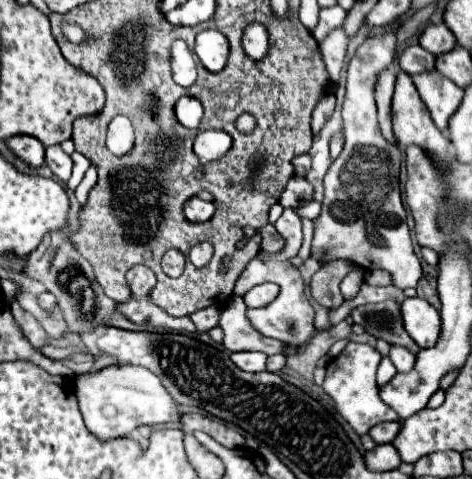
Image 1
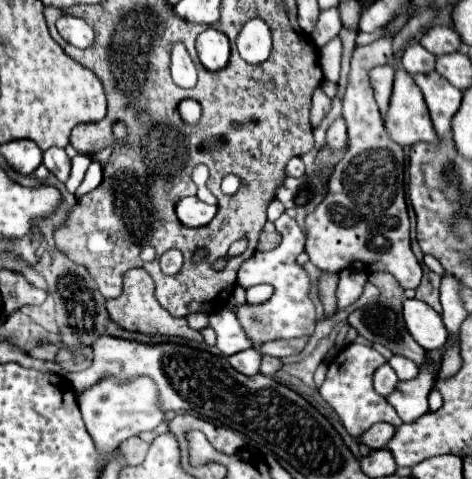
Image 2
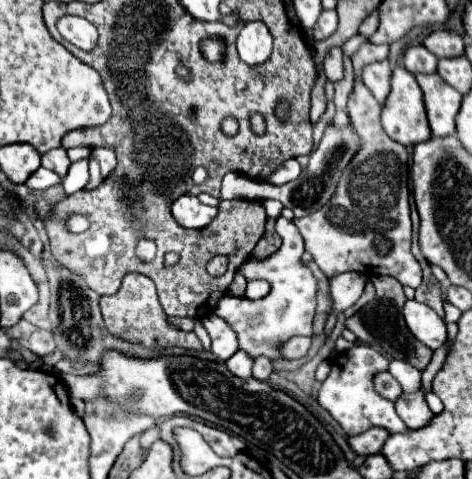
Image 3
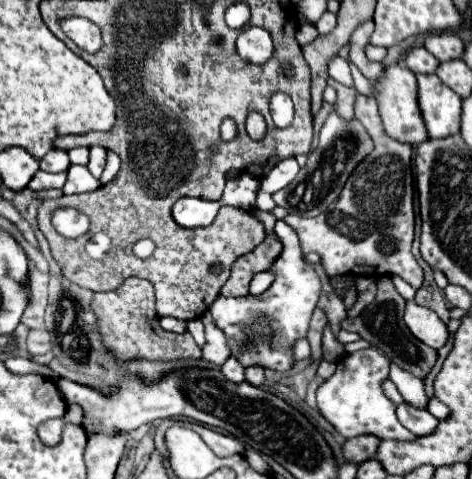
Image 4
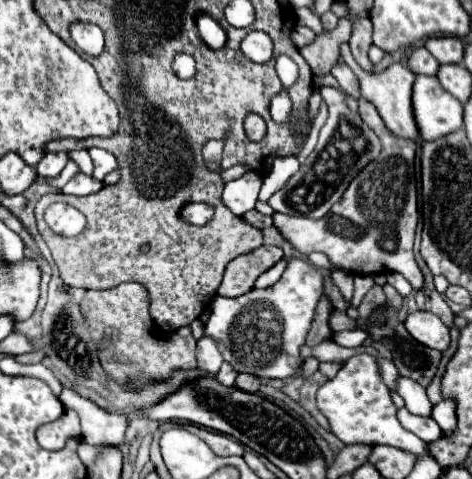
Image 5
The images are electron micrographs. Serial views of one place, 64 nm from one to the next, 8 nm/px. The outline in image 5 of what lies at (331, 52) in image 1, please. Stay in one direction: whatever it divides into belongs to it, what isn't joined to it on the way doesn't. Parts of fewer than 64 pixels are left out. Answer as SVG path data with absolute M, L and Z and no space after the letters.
M336 62L332 68L332 76L338 80L338 84L354 98L360 98L360 90L358 90L358 80L354 76L354 72L344 64L344 62Z

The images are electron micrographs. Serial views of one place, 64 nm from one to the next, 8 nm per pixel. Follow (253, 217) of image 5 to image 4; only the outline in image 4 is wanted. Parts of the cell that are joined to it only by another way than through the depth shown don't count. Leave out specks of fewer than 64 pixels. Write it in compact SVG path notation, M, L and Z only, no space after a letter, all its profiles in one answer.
M256 210L266 228L266 238L252 252L238 258L232 266L230 277L221 288L220 294L226 297L243 297L249 294L249 285L253 276L262 270L268 270L274 258L280 252L280 240L274 236L276 218L270 212Z

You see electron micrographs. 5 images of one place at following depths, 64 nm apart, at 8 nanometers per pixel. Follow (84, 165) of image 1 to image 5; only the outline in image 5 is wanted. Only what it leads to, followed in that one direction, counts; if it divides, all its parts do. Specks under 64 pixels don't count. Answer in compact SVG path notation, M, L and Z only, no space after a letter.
M78 172L78 174L62 188L62 192L64 192L64 194L84 196L84 194L94 194L94 192L98 192L102 186L104 186L104 184L98 182L94 176L88 176L88 174L84 174L84 172Z

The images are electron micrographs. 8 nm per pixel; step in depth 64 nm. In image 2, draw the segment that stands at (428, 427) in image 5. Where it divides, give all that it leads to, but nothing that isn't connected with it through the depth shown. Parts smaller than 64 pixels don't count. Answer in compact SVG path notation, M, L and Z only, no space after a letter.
M448 344L436 350L428 350L416 380L406 380L406 382L400 380L394 392L386 396L388 404L394 406L394 410L404 422L412 422L428 412L428 394L436 386L436 370L444 360L446 350L448 350Z

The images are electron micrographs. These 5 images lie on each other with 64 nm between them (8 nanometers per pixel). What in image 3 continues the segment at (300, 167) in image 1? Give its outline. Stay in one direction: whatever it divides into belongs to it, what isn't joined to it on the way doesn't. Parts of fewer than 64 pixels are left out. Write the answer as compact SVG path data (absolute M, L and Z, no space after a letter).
M290 158L274 174L271 174L266 182L272 185L282 185L295 180L298 176L300 176L300 164L296 158Z

